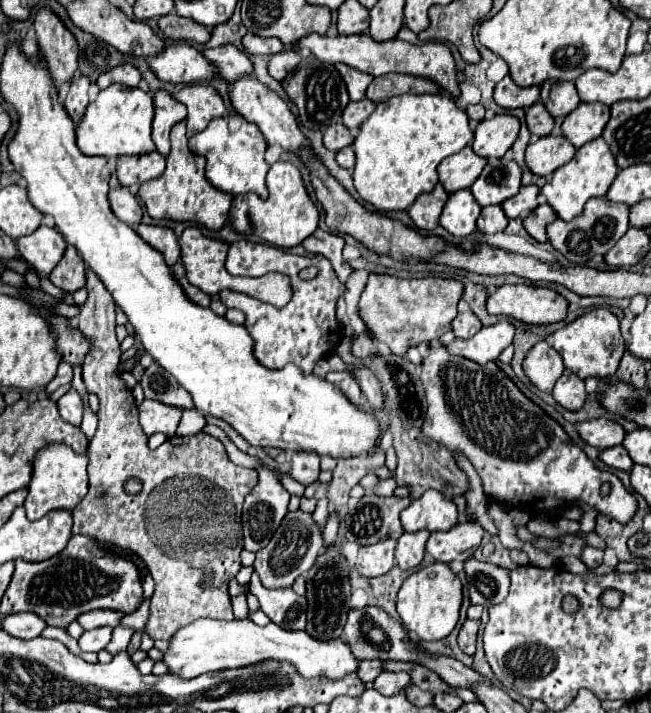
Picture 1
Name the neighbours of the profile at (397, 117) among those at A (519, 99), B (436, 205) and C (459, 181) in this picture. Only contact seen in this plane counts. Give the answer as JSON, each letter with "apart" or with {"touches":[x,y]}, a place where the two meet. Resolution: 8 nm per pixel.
{"A":"apart","B":{"touches":[420,194]},"C":{"touches":[445,158]}}

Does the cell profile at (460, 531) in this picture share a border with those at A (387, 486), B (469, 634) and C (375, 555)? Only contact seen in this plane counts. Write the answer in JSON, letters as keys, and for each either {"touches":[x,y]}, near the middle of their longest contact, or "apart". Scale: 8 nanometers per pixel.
{"A":"apart","B":"apart","C":"apart"}

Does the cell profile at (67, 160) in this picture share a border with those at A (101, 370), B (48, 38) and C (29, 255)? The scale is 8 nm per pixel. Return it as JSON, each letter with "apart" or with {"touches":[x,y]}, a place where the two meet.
{"A":{"touches":[103,285]},"B":{"touches":[48,72]},"C":{"touches":[58,232]}}

